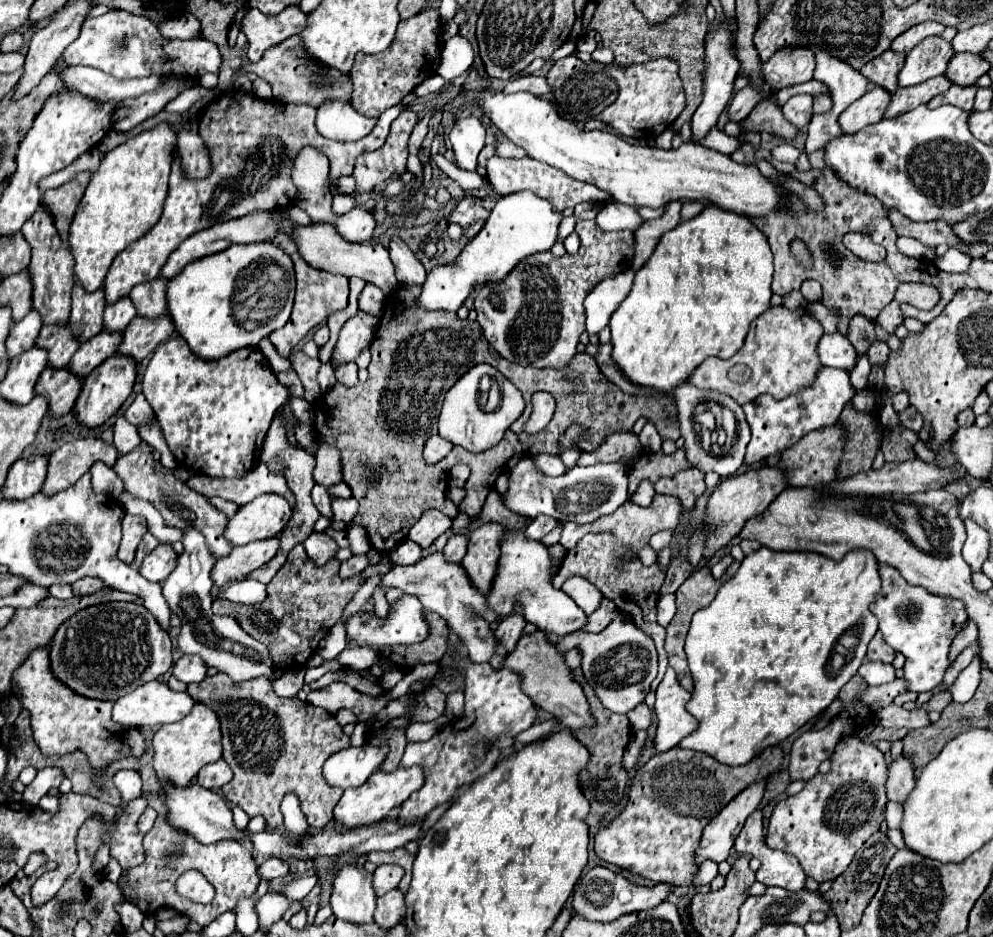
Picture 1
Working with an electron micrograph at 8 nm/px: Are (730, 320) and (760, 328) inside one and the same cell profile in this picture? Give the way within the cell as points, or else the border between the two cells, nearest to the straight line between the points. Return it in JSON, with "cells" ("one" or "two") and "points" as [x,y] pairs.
{"cells":"two","points":[[700,366],[709,357],[718,357],[724,360],[733,357],[743,347],[751,323],[759,315],[768,311],[770,307]]}

